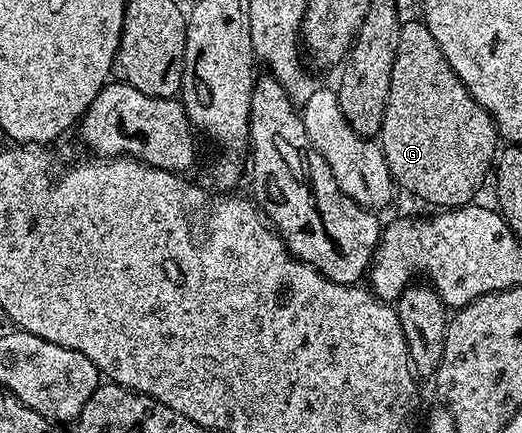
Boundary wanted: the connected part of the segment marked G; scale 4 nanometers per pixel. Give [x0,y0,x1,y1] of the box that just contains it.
[377,19,501,210]

